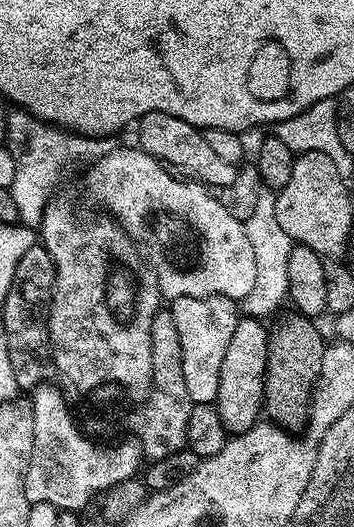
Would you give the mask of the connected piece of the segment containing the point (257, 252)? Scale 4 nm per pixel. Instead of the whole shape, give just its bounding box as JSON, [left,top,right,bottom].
[241,187,294,320]

